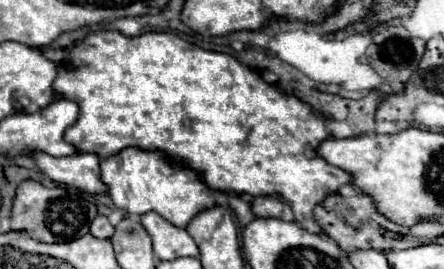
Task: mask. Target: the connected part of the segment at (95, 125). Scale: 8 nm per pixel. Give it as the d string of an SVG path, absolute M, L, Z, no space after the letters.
M101 31L101 33L89 33L85 37L85 41L73 45L71 49L71 59L69 63L75 63L75 69L67 69L67 67L61 67L59 69L59 75L53 83L55 91L69 99L69 101L75 101L79 105L79 119L75 123L75 129L67 129L65 133L65 141L75 145L79 151L87 151L87 153L95 153L99 157L105 157L105 155L115 155L119 151L123 151L125 147L137 147L137 149L147 149L147 151L163 151L163 155L169 159L169 161L175 161L191 171L197 171L197 177L209 187L209 189L217 189L217 191L233 191L233 193L247 193L251 197L259 197L259 195L279 195L293 211L295 215L295 221L307 229L309 233L321 233L319 225L315 223L313 219L313 209L315 205L319 205L319 201L323 201L323 197L329 197L331 193L337 193L343 185L349 185L353 179L351 175L347 175L343 169L339 167L333 167L329 165L323 157L319 157L317 153L317 147L331 139L331 133L327 131L327 125L325 125L325 117L315 113L311 109L311 105L307 105L305 101L297 99L295 95L287 95L283 91L279 91L275 85L269 85L263 81L263 77L253 71L251 67L239 63L233 55L227 55L227 53L215 53L215 51L205 51L173 33L157 33L157 31L151 31L151 33L143 33L143 35L137 35L137 37L125 37L121 35L119 31Z

